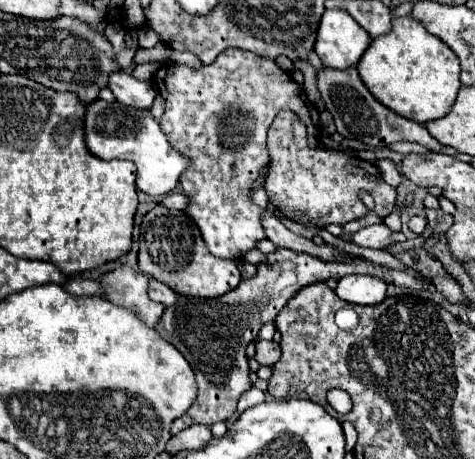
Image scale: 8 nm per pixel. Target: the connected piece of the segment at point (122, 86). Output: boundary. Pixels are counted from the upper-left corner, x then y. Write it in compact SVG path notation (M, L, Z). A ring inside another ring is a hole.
M127 71L111 73L107 87L113 91L113 95L119 103L137 107L137 109L151 109L151 103L157 95L153 81L139 81Z

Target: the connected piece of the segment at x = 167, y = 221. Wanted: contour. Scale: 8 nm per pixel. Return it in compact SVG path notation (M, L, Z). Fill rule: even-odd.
M157 205L141 223L139 235L139 271L169 285L179 295L221 297L241 283L235 261L225 261L209 253L197 225L183 213Z

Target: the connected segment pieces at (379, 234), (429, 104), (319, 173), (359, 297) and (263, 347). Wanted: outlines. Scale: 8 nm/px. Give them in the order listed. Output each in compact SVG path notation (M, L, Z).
M383 223L371 225L371 227L363 227L357 233L353 233L351 239L349 239L351 245L369 247L369 249L385 249L387 245L391 245L395 241L405 241L405 235L403 233L393 233Z
M413 15L393 17L389 35L375 37L363 53L357 71L367 89L395 113L427 123L447 115L457 99L459 57L441 39L431 35Z
M281 111L275 117L275 123L269 129L267 147L271 153L271 163L265 179L265 191L269 201L275 203L283 217L291 221L303 225L309 221L315 227L325 227L329 223L345 225L361 219L368 214L368 208L359 201L361 190L371 190L375 204L372 211L377 216L385 218L395 207L396 189L385 183L377 165L359 157L307 147L305 127L291 111Z
M345 275L339 279L335 293L355 305L377 305L385 299L387 283L373 275Z
M257 339L255 359L259 361L259 365L273 365L279 357L281 357L281 347L279 347L279 343Z

